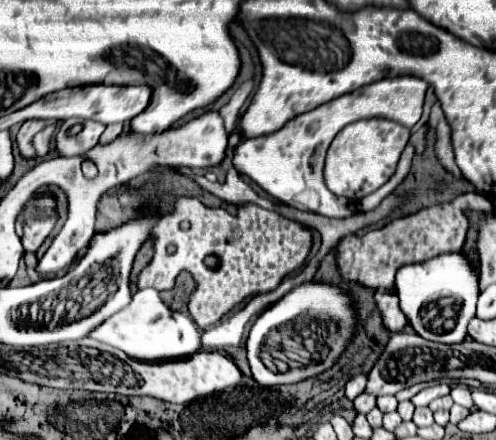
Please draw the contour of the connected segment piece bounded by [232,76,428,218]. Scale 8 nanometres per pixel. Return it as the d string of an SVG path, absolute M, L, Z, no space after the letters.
M400 76L400 78L386 78L380 82L372 82L366 88L358 88L350 94L344 94L328 104L318 106L312 112L296 116L284 125L282 130L270 134L270 136L260 136L242 141L234 150L234 168L238 174L246 174L250 180L254 180L262 190L266 190L270 196L276 200L292 206L306 210L304 204L296 200L300 192L306 188L312 188L314 192L320 194L320 206L318 212L328 218L346 218L356 212L354 204L348 204L346 198L340 198L332 194L326 184L324 184L324 158L330 142L334 136L348 124L364 118L388 118L394 122L400 122L406 128L412 128L420 116L422 116L422 106L424 106L424 96L426 96L428 84L422 82L420 78L412 76Z

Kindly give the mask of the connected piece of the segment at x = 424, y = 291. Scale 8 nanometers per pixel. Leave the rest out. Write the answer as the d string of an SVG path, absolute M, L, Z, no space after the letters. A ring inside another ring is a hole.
M462 252L442 254L422 264L402 266L396 274L396 292L400 298L400 310L404 312L408 324L422 338L436 340L442 344L462 342L466 338L466 326L470 318L476 316L476 298L480 292L478 282L477 269ZM444 297L450 297L450 302L446 304L446 308L440 308L438 302ZM423 308L424 318L421 318L419 311Z

